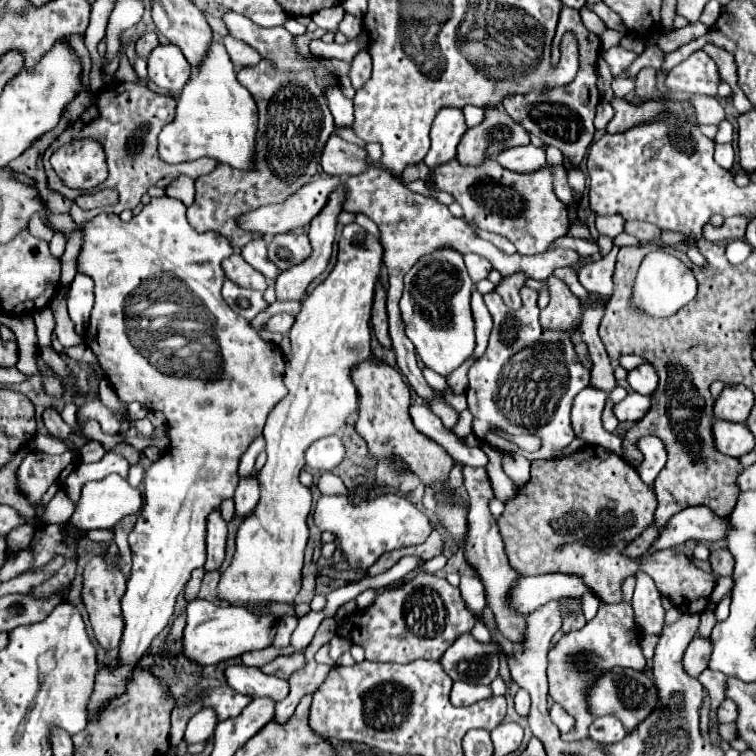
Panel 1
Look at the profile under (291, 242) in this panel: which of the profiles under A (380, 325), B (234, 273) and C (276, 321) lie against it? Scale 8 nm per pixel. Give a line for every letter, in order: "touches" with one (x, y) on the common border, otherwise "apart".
A: apart
B: apart
C: apart

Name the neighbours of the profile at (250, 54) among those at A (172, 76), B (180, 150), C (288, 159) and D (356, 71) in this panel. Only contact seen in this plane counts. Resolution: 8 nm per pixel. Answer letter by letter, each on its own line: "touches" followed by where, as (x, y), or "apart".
A: apart
B: touches (228, 55)
C: touches (250, 65)
D: apart

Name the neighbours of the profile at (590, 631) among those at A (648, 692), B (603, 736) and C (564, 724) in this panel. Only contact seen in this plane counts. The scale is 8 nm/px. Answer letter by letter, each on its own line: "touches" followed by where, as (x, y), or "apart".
A: touches (598, 678)
B: touches (589, 726)
C: touches (568, 714)

